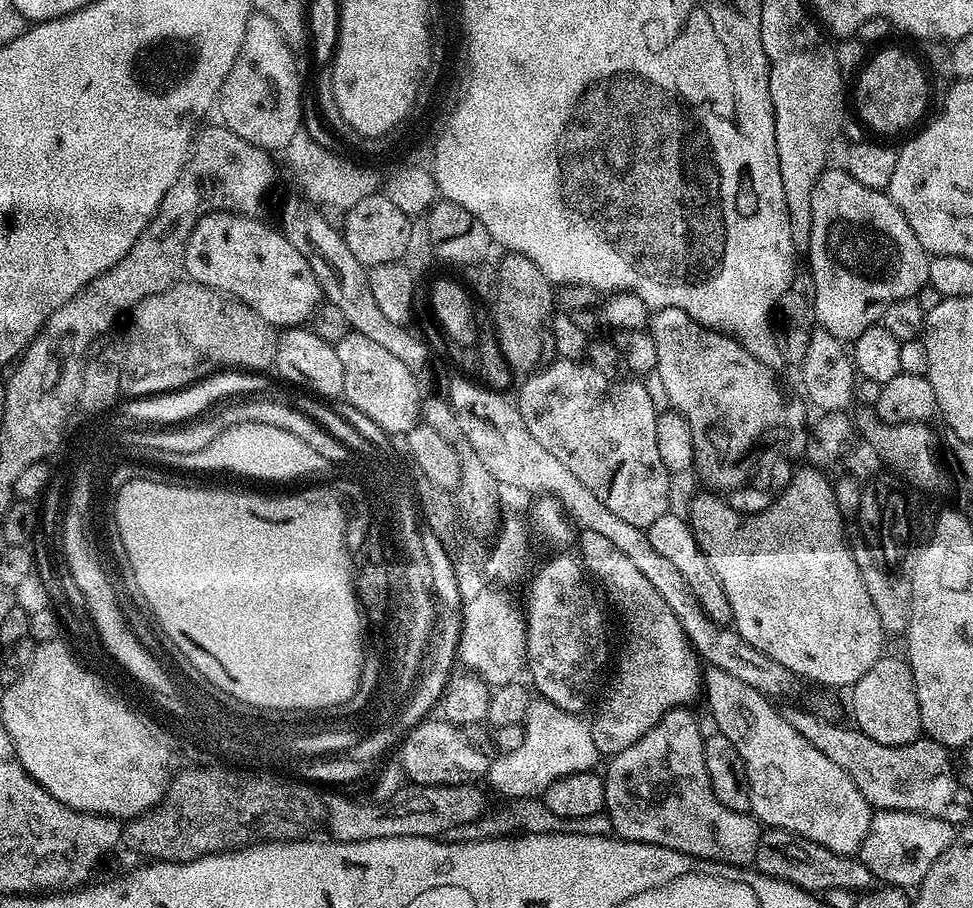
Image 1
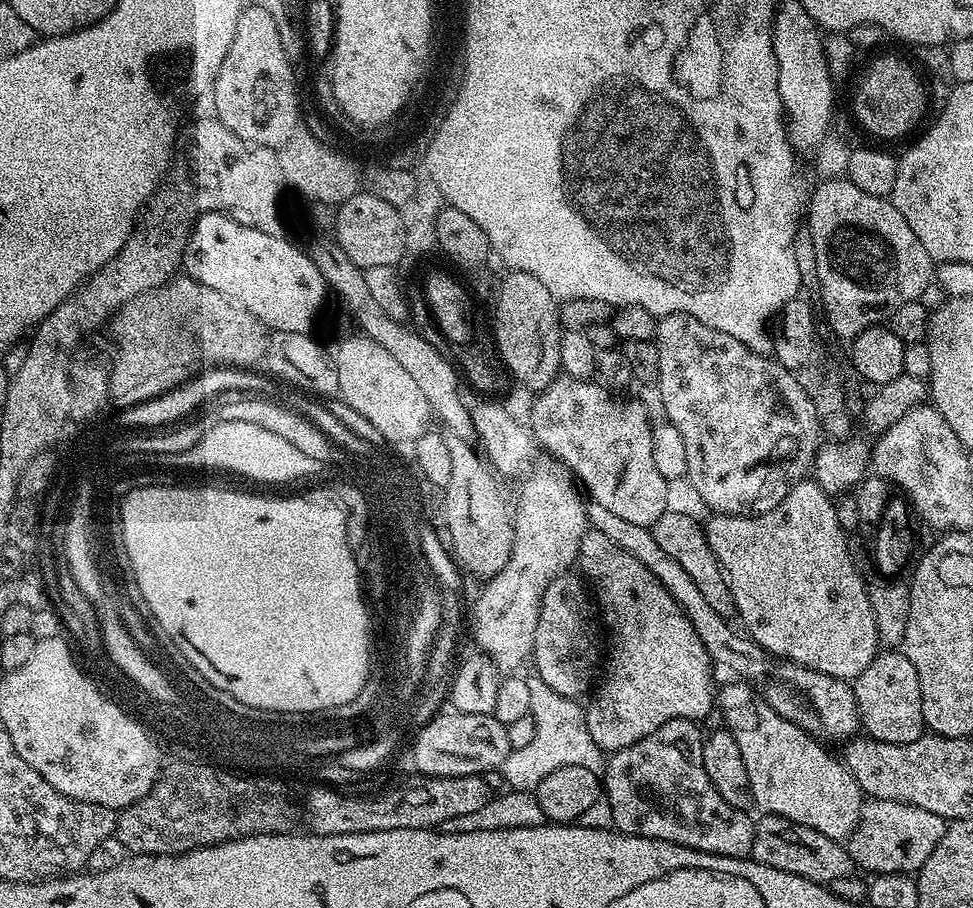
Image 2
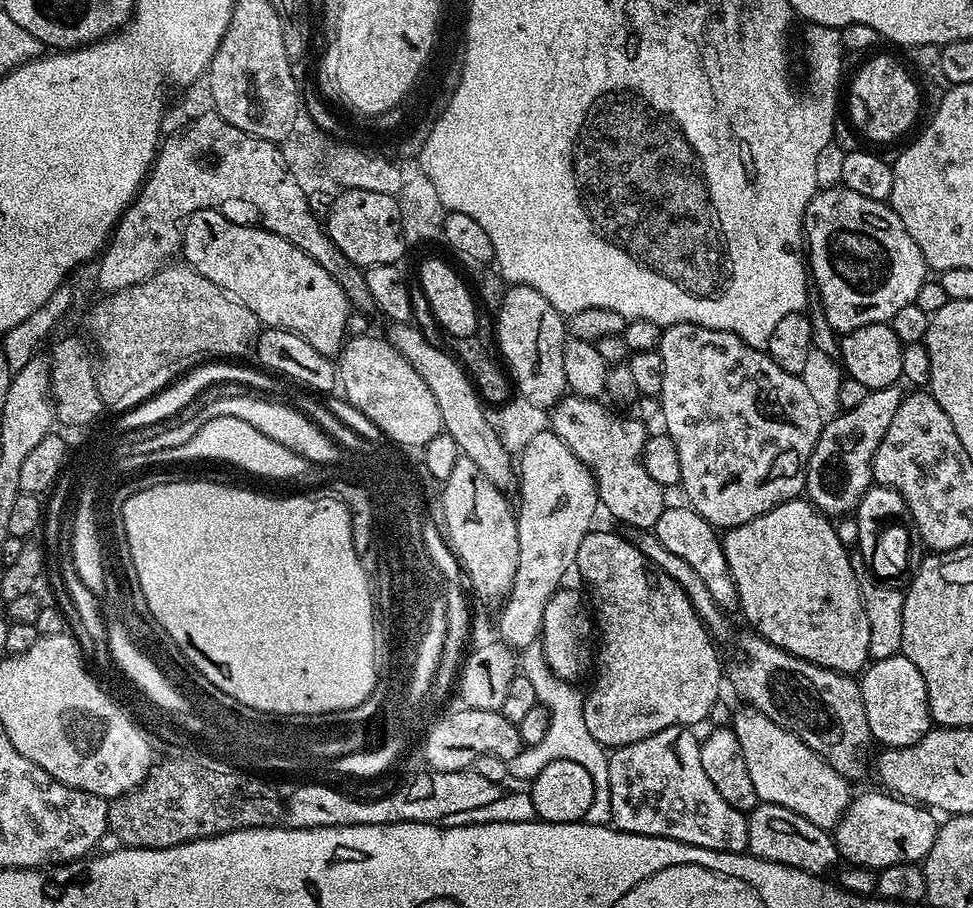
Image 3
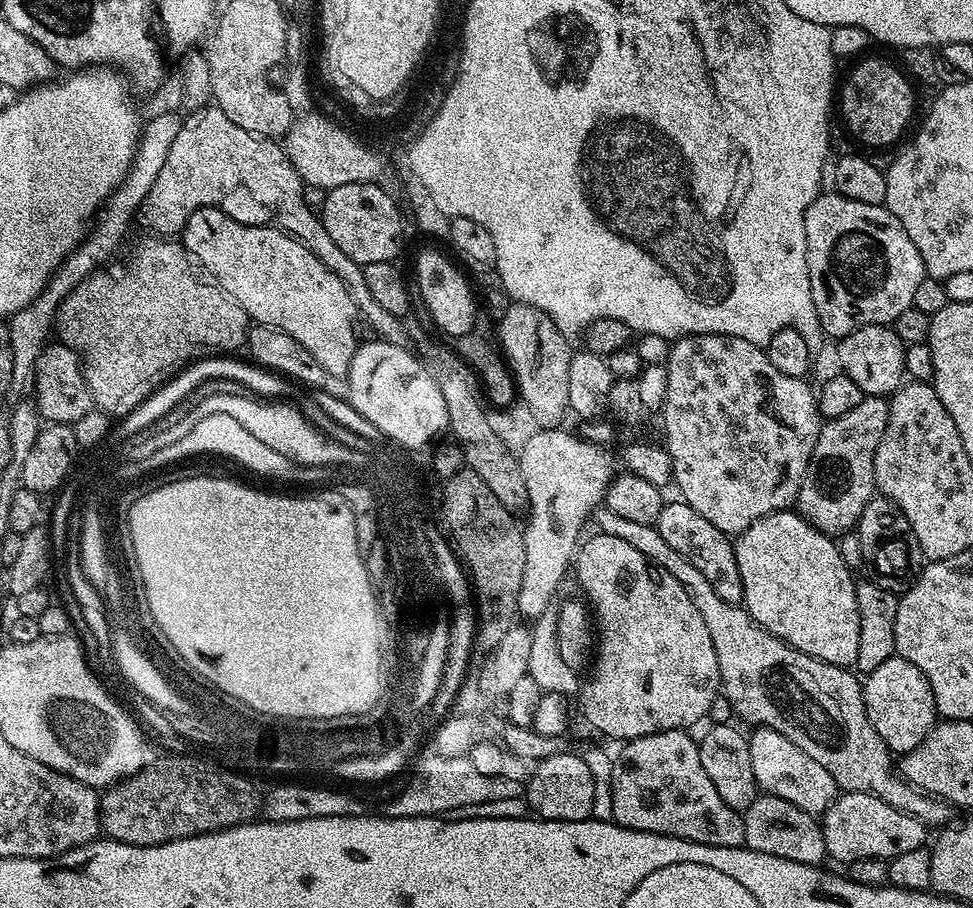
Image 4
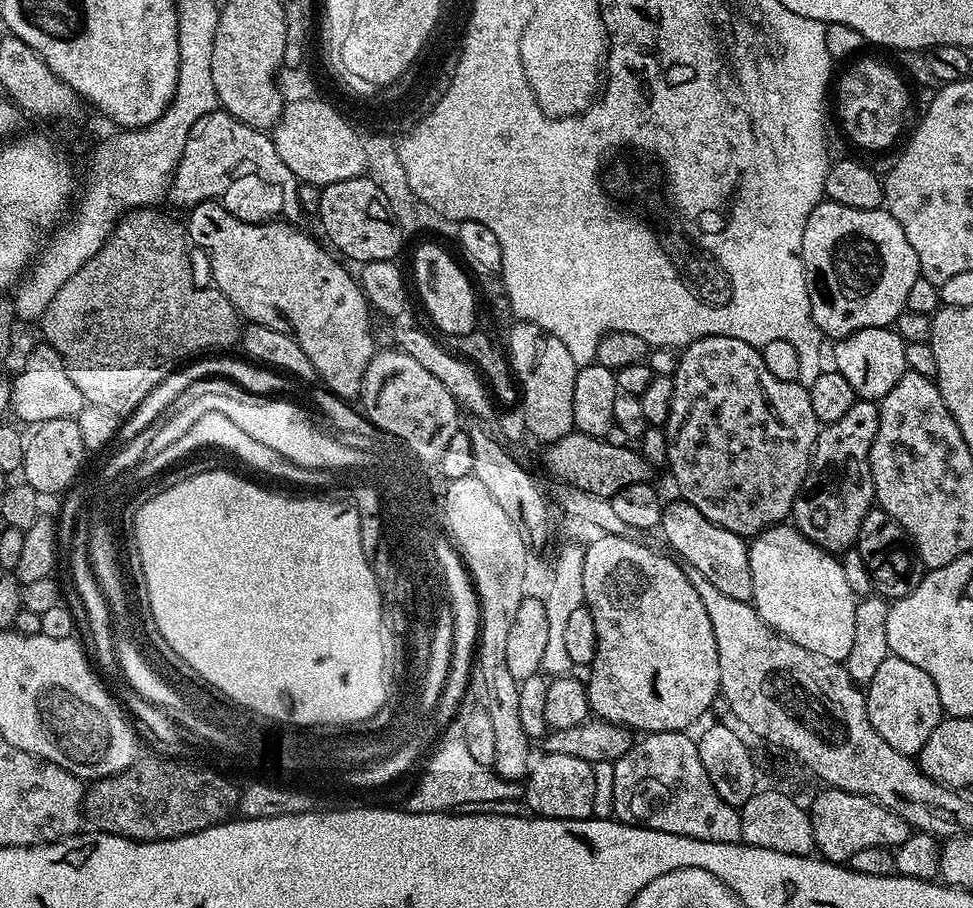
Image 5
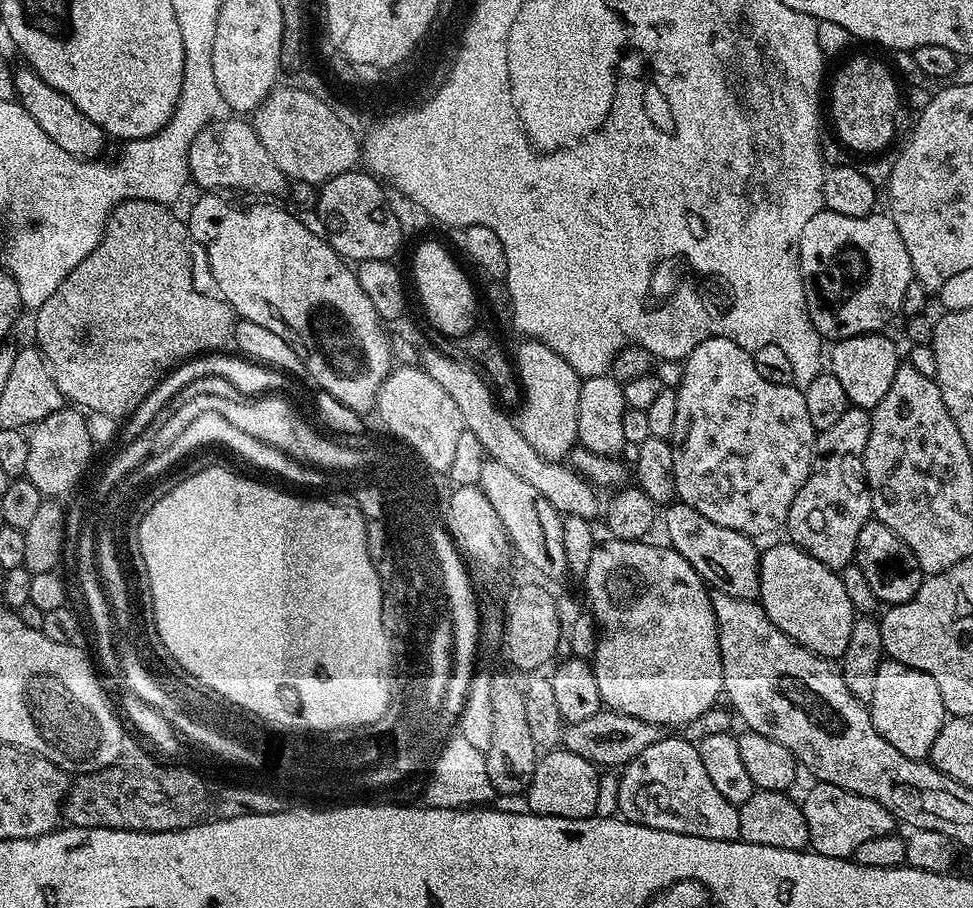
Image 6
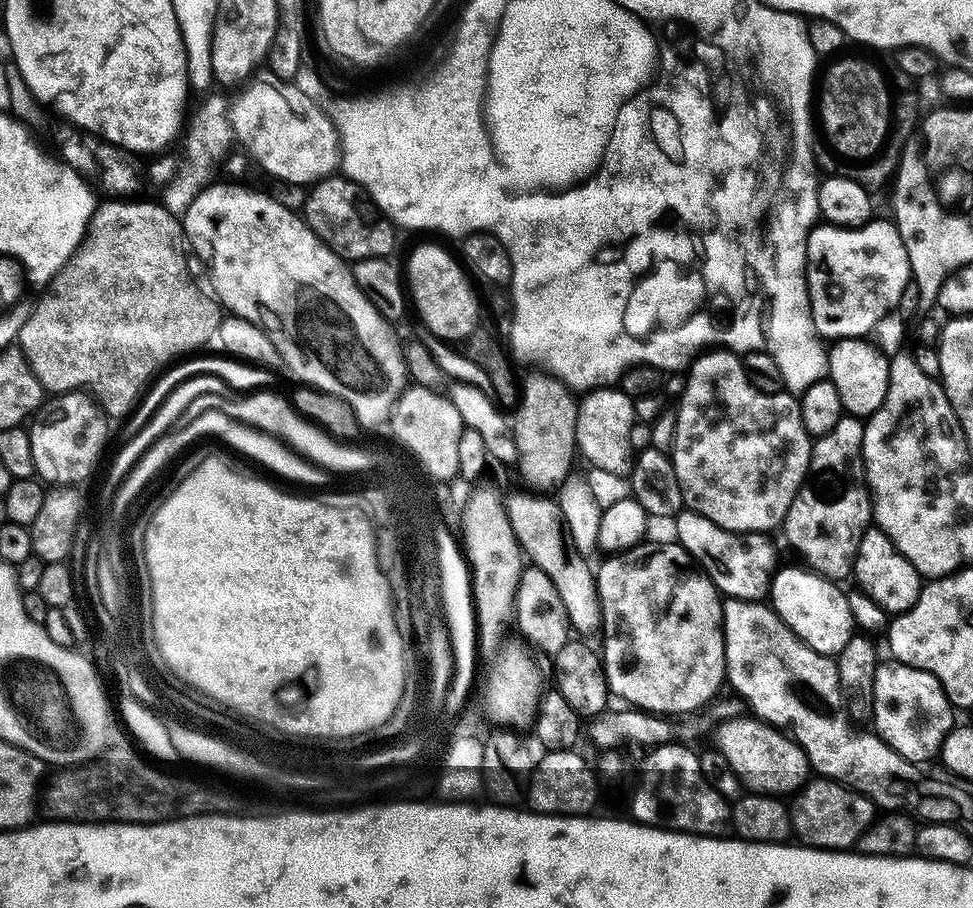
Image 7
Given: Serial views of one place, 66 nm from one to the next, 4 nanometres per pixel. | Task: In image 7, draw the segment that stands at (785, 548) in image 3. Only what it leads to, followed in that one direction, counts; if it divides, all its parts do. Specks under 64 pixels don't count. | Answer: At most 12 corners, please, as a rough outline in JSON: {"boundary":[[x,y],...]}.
{"boundary":[[807,566],[777,567],[770,607],[816,652],[854,634],[845,589]]}

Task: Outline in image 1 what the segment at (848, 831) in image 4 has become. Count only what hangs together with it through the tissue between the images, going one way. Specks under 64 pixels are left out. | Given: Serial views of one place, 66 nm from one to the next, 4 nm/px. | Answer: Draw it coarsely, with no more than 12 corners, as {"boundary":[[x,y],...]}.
{"boundary":[[877,811],[858,859],[915,889],[946,850],[942,816]]}

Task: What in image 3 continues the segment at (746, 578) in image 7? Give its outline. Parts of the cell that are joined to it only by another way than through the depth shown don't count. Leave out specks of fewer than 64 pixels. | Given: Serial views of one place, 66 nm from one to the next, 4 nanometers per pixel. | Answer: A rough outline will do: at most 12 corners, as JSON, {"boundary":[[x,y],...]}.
{"boundary":[[691,506],[665,507],[658,542],[726,614],[740,599],[721,533]]}

